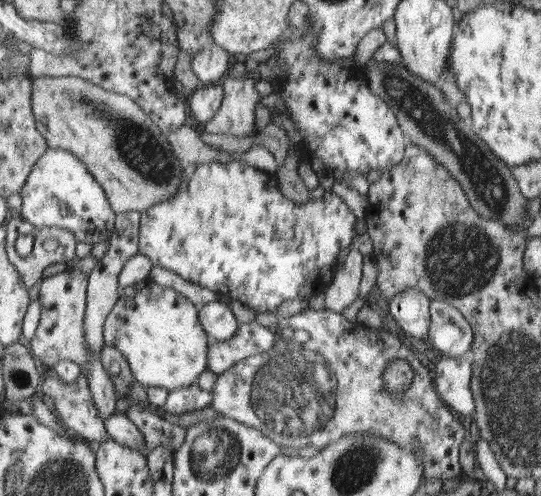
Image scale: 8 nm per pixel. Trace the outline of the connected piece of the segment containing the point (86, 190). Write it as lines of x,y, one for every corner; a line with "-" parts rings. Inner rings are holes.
50,146
30,172
22,196
22,209
18,213
38,227
56,227
70,231
77,243
95,245
104,243
113,235
116,213
109,203
102,184
89,172
87,166
70,152

